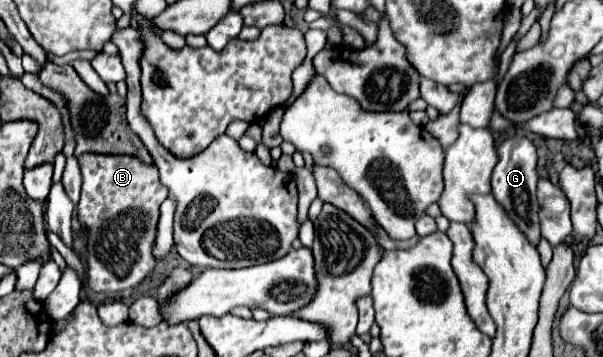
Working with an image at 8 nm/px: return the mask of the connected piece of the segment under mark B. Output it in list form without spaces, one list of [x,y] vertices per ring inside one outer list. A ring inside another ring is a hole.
[[[86,152],[78,158],[78,164],[82,170],[78,222],[88,236],[88,286],[94,292],[136,288],[158,264],[152,256],[152,248],[160,218],[160,204],[168,198],[168,188],[160,182],[156,166],[140,162],[138,156]]]

